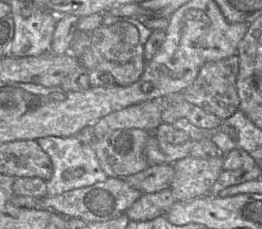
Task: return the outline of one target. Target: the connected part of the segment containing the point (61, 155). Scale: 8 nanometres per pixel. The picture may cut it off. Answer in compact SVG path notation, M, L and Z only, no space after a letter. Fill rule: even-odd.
M46 136L37 139L39 146L48 154L53 166L53 173L47 180L47 195L55 196L68 190L88 187L95 183L104 182L106 173L100 166L100 162L92 144L81 142L77 136L57 137Z

